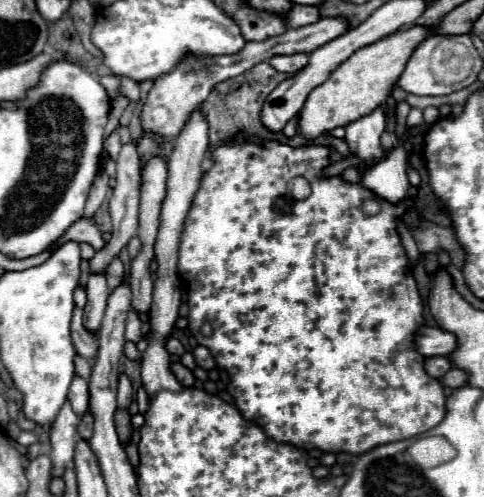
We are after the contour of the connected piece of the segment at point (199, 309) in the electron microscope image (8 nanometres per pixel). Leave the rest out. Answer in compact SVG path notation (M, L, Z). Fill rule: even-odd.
M225 142L217 148L211 148L211 156L215 158L213 168L203 176L201 186L195 194L193 206L185 220L181 246L179 246L179 276L189 284L189 330L197 338L201 346L207 346L217 366L227 370L229 374L229 394L235 400L241 416L259 424L267 436L279 440L283 444L293 444L303 450L319 448L323 452L351 452L363 454L371 448L395 440L413 438L435 428L445 416L445 394L439 380L431 378L423 368L423 356L417 352L413 336L423 326L423 302L417 292L417 284L413 276L407 272L407 256L401 244L401 238L395 230L395 218L401 216L411 202L405 200L399 206L391 206L389 202L379 198L381 210L375 216L367 216L363 208L363 200L375 198L375 194L361 184L349 184L341 176L321 178L321 170L331 162L331 148L325 146L305 146L291 148L277 142L267 142L267 146L259 148L255 144L231 144ZM295 176L305 176L311 184L311 196L305 200L295 200L287 188L287 184ZM203 324L211 324L211 336L201 334Z

